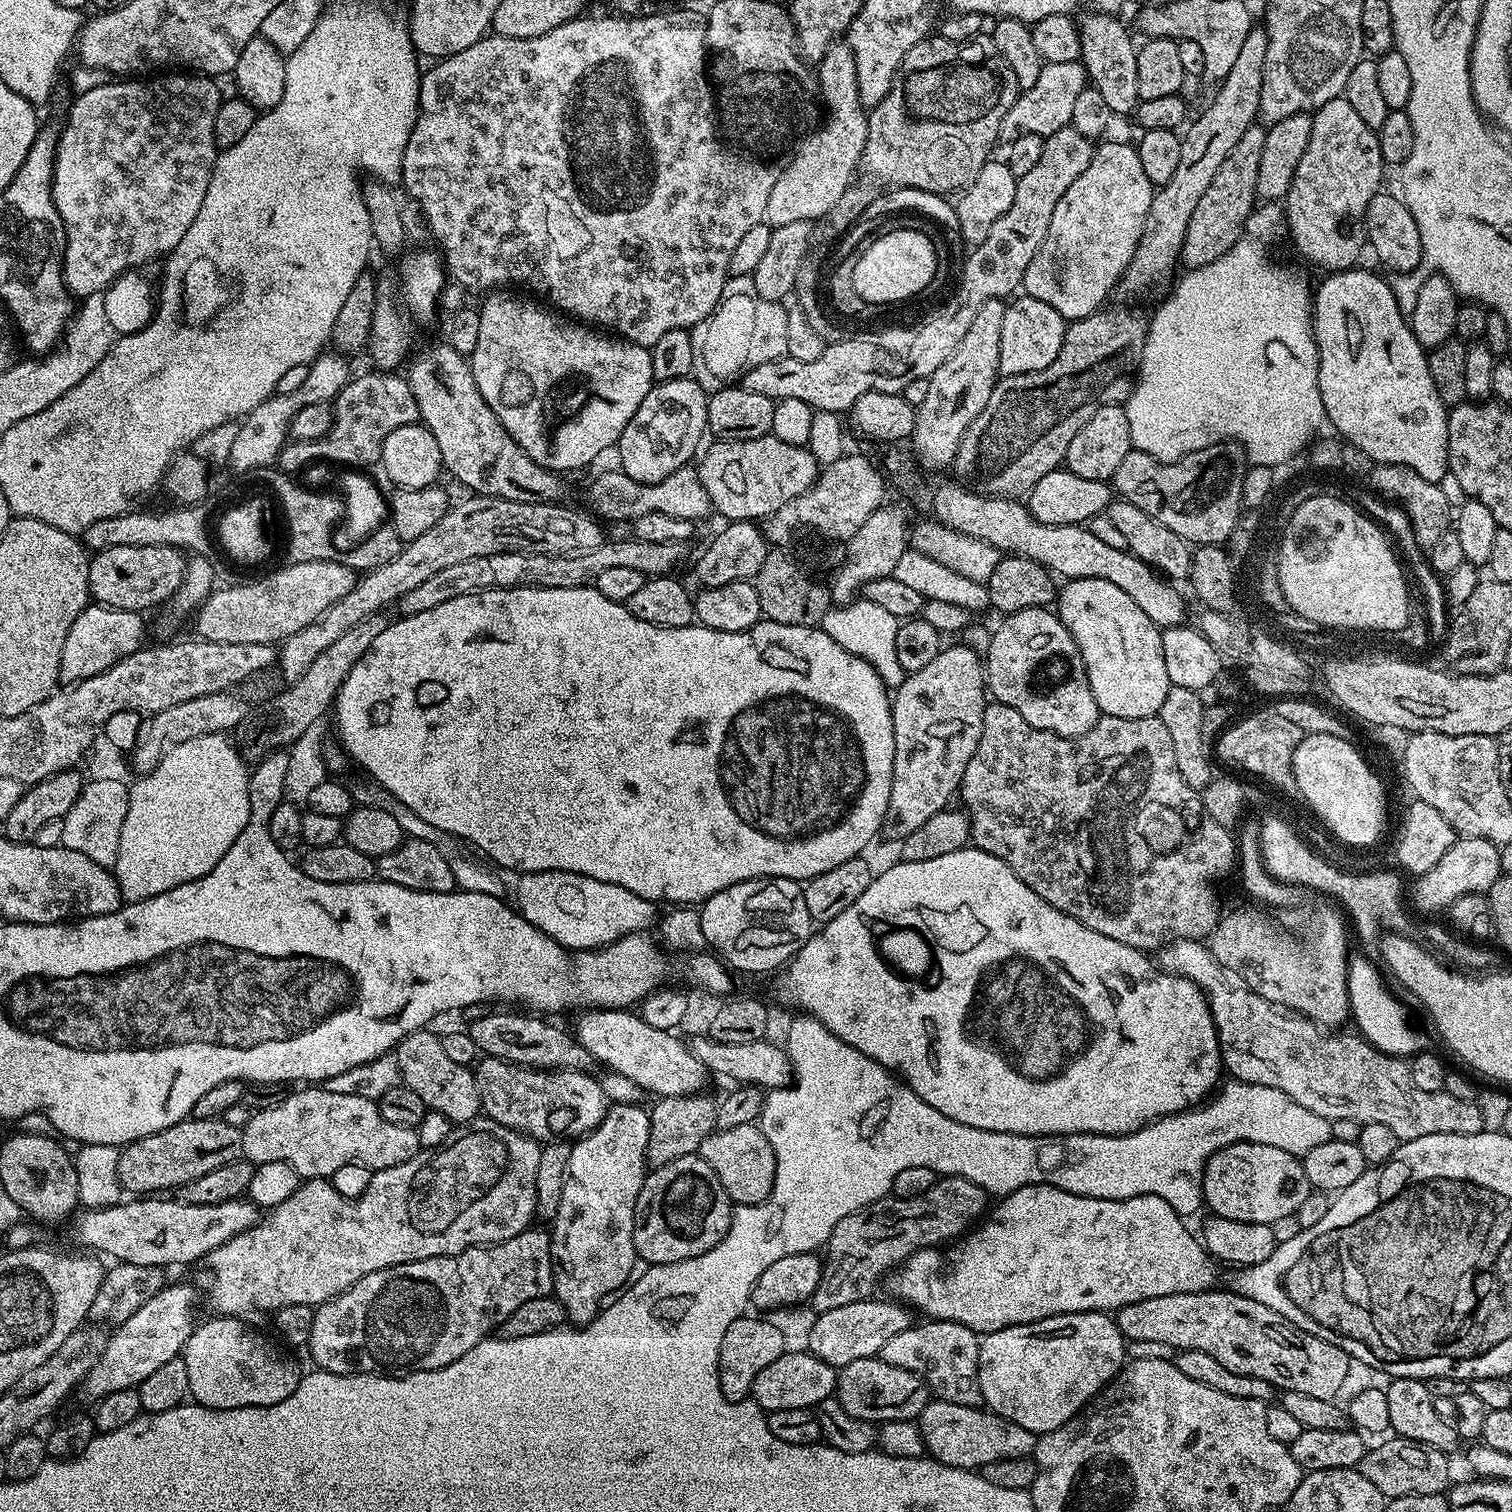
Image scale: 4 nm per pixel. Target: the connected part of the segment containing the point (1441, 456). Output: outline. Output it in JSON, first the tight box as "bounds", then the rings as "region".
{"bounds":[1312,266,1449,484],"region":[[[1353,266],[1350,268],[1344,269],[1343,272],[1330,272],[1327,273],[1323,278],[1324,281],[1320,285],[1315,285],[1314,295],[1312,298],[1312,332],[1316,336],[1316,349],[1320,352],[1318,354],[1318,390],[1322,394],[1322,406],[1324,407],[1324,414],[1327,420],[1327,423],[1330,425],[1333,424],[1338,431],[1341,432],[1345,437],[1343,438],[1347,443],[1353,444],[1358,450],[1362,450],[1365,454],[1370,454],[1370,458],[1376,464],[1397,464],[1398,466],[1410,466],[1410,470],[1417,472],[1422,478],[1426,478],[1426,482],[1434,482],[1439,484],[1440,480],[1444,475],[1448,474],[1448,413],[1449,409],[1442,402],[1442,398],[1438,398],[1438,390],[1432,386],[1432,379],[1430,378],[1430,366],[1428,365],[1428,352],[1421,346],[1418,342],[1418,338],[1414,338],[1412,333],[1412,325],[1410,323],[1409,317],[1406,315],[1405,309],[1404,312],[1400,309],[1400,304],[1396,301],[1396,294],[1392,290],[1391,286],[1383,280],[1376,272],[1367,272],[1366,269],[1360,268],[1361,266]]]}

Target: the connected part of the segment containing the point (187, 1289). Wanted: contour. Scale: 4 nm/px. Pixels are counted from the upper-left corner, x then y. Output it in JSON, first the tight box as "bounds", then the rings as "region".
{"bounds":[82,1283,197,1398],"region":[[[169,1283],[158,1294],[154,1294],[154,1298],[150,1298],[150,1302],[146,1302],[146,1306],[142,1306],[142,1310],[130,1314],[130,1318],[126,1318],[126,1322],[118,1325],[115,1329],[116,1333],[113,1331],[109,1335],[108,1345],[104,1347],[98,1362],[84,1379],[82,1392],[92,1396],[91,1398],[99,1398],[114,1390],[139,1389],[140,1383],[146,1378],[150,1378],[150,1374],[154,1374],[154,1370],[166,1366],[166,1362],[177,1359],[183,1353],[184,1343],[190,1338],[197,1323],[195,1290],[188,1284]]]}

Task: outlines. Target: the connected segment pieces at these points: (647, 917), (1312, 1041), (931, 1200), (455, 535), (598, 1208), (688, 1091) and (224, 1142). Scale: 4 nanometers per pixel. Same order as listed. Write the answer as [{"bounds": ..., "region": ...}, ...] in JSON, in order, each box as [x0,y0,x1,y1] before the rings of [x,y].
[{"bounds":[515,872,658,952],"region":[[[526,872],[519,877],[516,884],[515,905],[521,916],[530,922],[542,934],[554,938],[563,948],[574,952],[586,952],[594,948],[603,948],[605,944],[613,944],[618,938],[629,936],[635,932],[647,933],[648,927],[658,920],[657,905],[646,898],[638,898],[626,886],[614,886],[610,882],[598,882],[598,878],[586,878],[573,872]]]},{"bounds":[1158,940,1485,1142],"region":[[[1175,940],[1159,949],[1158,956],[1158,964],[1163,971],[1194,982],[1208,999],[1220,1043],[1222,1068],[1231,1079],[1282,1090],[1282,1094],[1294,1098],[1298,1106],[1314,1110],[1314,1114],[1322,1114],[1322,1118],[1333,1122],[1353,1120],[1353,1125],[1356,1126],[1370,1122],[1390,1126],[1390,1130],[1394,1130],[1394,1134],[1402,1142],[1426,1138],[1426,1134],[1465,1136],[1485,1131],[1482,1112],[1476,1100],[1462,1101],[1445,1091],[1418,1090],[1418,1086],[1414,1086],[1414,1081],[1410,1078],[1407,1063],[1403,1059],[1380,1052],[1364,1036],[1336,1036],[1340,1034],[1321,1028],[1305,1016],[1297,1016],[1294,1012],[1266,1002],[1266,998],[1262,998],[1257,992],[1251,992],[1242,977],[1234,974],[1234,970],[1222,966],[1222,962],[1214,958],[1207,943],[1198,940]]]},{"bounds":[810,1176,989,1313],"region":[[[945,1176],[918,1198],[885,1198],[854,1214],[846,1214],[828,1239],[822,1278],[810,1301],[813,1313],[838,1310],[838,1306],[869,1299],[888,1273],[899,1268],[910,1254],[963,1237],[985,1215],[988,1200],[989,1193],[982,1186],[961,1176]]]},{"bounds":[278,496,606,685],"region":[[[493,496],[467,497],[461,504],[453,503],[447,514],[438,518],[426,534],[407,541],[400,552],[390,562],[377,568],[369,568],[357,579],[354,590],[346,594],[346,598],[338,598],[330,610],[322,610],[310,626],[302,626],[298,634],[290,634],[279,645],[278,669],[285,685],[298,682],[302,674],[310,667],[310,662],[326,650],[341,634],[346,634],[362,618],[370,618],[370,614],[385,611],[387,604],[398,602],[402,594],[414,590],[421,582],[426,582],[438,570],[446,570],[446,566],[455,566],[465,558],[478,558],[482,554],[502,554],[503,552],[533,552],[534,554],[550,554],[551,556],[569,556],[570,554],[586,554],[602,546],[606,539],[601,521],[587,511],[579,512],[576,508],[563,508],[563,503],[527,504],[514,502],[506,498]]]},{"bounds":[550,1104,650,1326],"region":[[[612,1104],[607,1114],[602,1118],[602,1122],[593,1132],[587,1132],[585,1136],[579,1137],[572,1144],[570,1150],[570,1162],[566,1162],[566,1174],[562,1182],[562,1202],[556,1211],[556,1219],[551,1221],[550,1235],[552,1238],[552,1292],[556,1299],[560,1300],[567,1319],[573,1325],[583,1326],[589,1324],[596,1317],[596,1313],[600,1311],[604,1304],[606,1294],[611,1292],[620,1292],[621,1289],[628,1284],[630,1278],[630,1270],[634,1266],[634,1262],[638,1259],[636,1255],[636,1247],[634,1246],[634,1206],[638,1202],[638,1194],[644,1185],[644,1177],[646,1175],[646,1146],[650,1138],[650,1118],[648,1117],[649,1109],[639,1104]]]},{"bounds":[574,1008,710,1098],"region":[[[598,1008],[588,1010],[574,1027],[574,1035],[582,1046],[586,1046],[588,1055],[597,1065],[605,1064],[604,1068],[622,1074],[630,1078],[638,1086],[644,1088],[645,1093],[653,1097],[663,1098],[666,1096],[695,1096],[705,1091],[704,1083],[710,1080],[708,1069],[698,1062],[698,1058],[692,1053],[691,1047],[679,1040],[676,1032],[657,1030],[642,1022],[642,1018],[635,1011],[621,1010],[619,1008]]]},{"bounds":[117,1118,241,1194],"region":[[[189,1118],[166,1130],[158,1130],[158,1134],[123,1145],[117,1164],[120,1187],[125,1193],[132,1192],[128,1194],[164,1194],[167,1188],[175,1190],[186,1182],[194,1182],[194,1178],[202,1178],[202,1174],[210,1174],[210,1170],[218,1170],[218,1166],[226,1166],[226,1162],[241,1155],[240,1133],[241,1129],[226,1126],[222,1118]]]}]

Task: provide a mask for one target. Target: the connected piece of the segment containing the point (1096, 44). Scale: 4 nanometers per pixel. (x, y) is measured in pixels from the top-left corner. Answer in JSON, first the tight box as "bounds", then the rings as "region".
{"bounds":[1078,11,1141,117],"region":[[[1089,11],[1081,15],[1078,20],[1080,29],[1080,60],[1084,70],[1088,74],[1091,87],[1096,88],[1102,94],[1103,101],[1117,117],[1135,113],[1136,105],[1141,103],[1138,94],[1138,58],[1136,57],[1137,41],[1132,41],[1130,33],[1124,29],[1124,24],[1115,15],[1107,12]]]}

